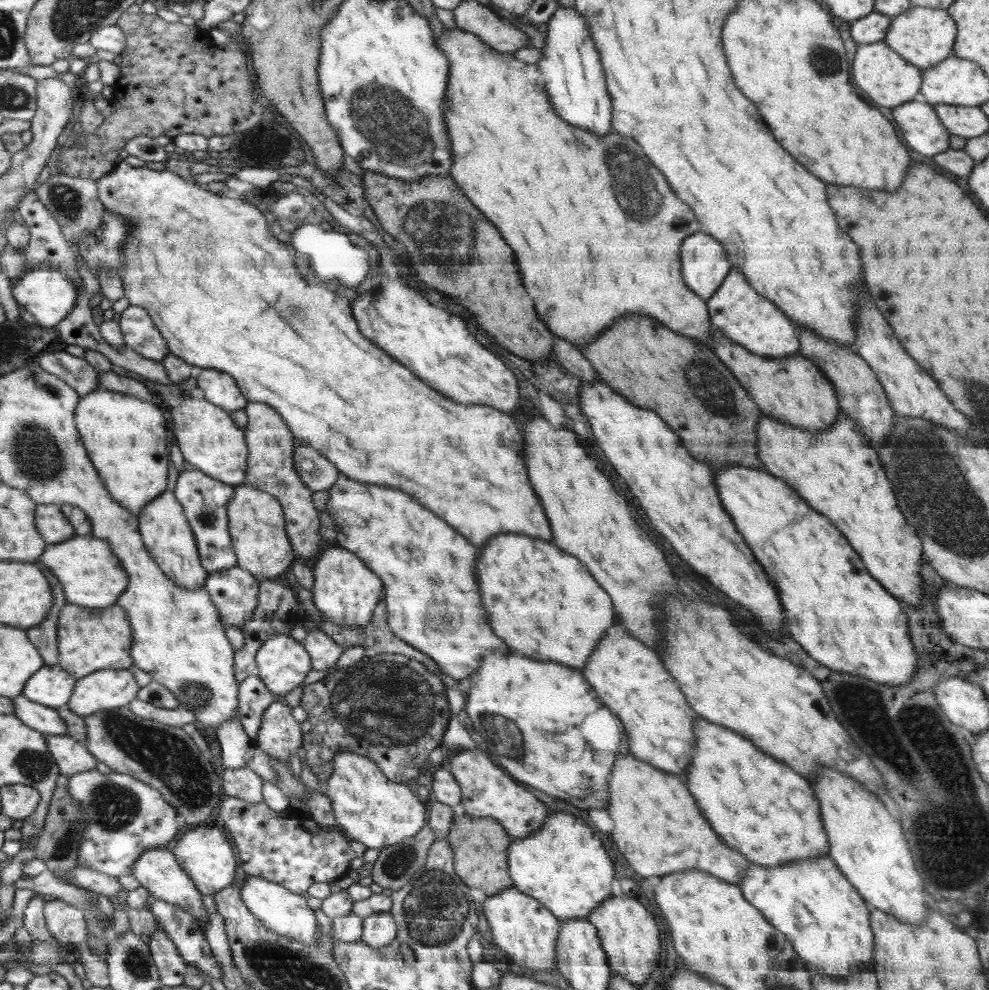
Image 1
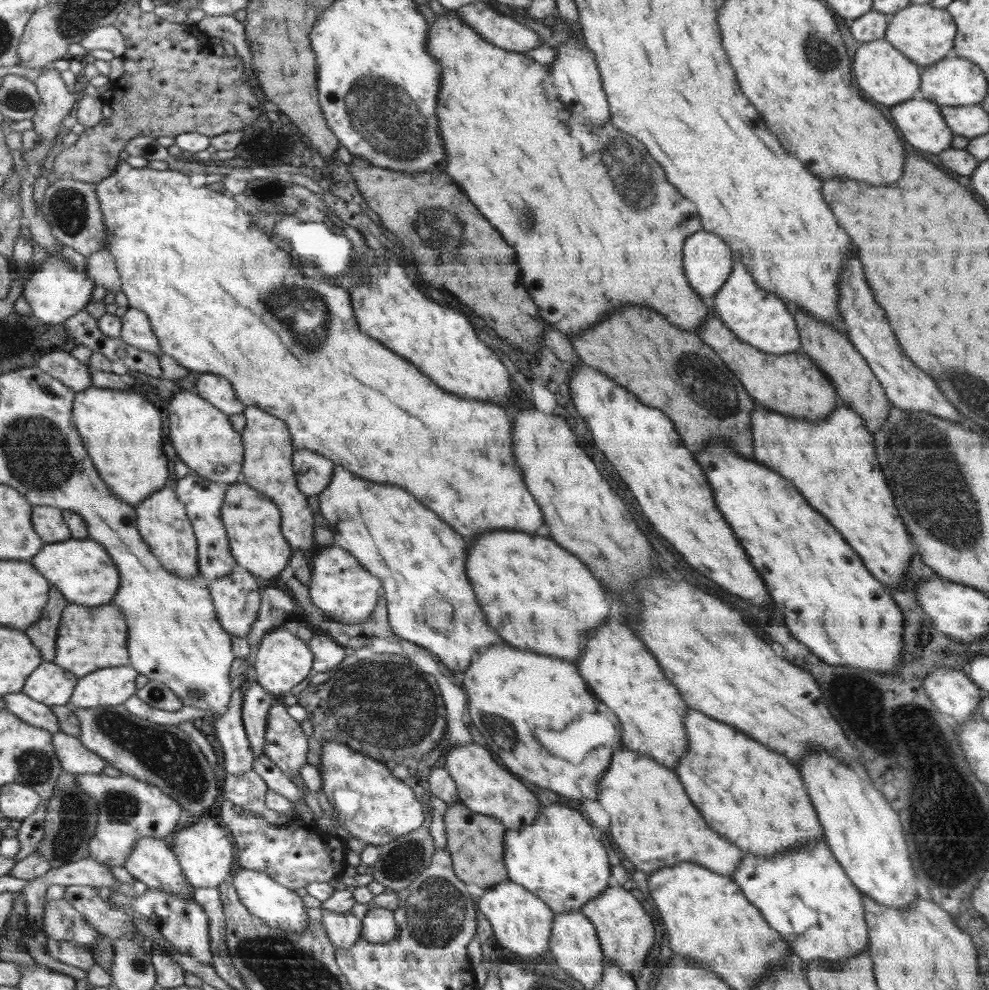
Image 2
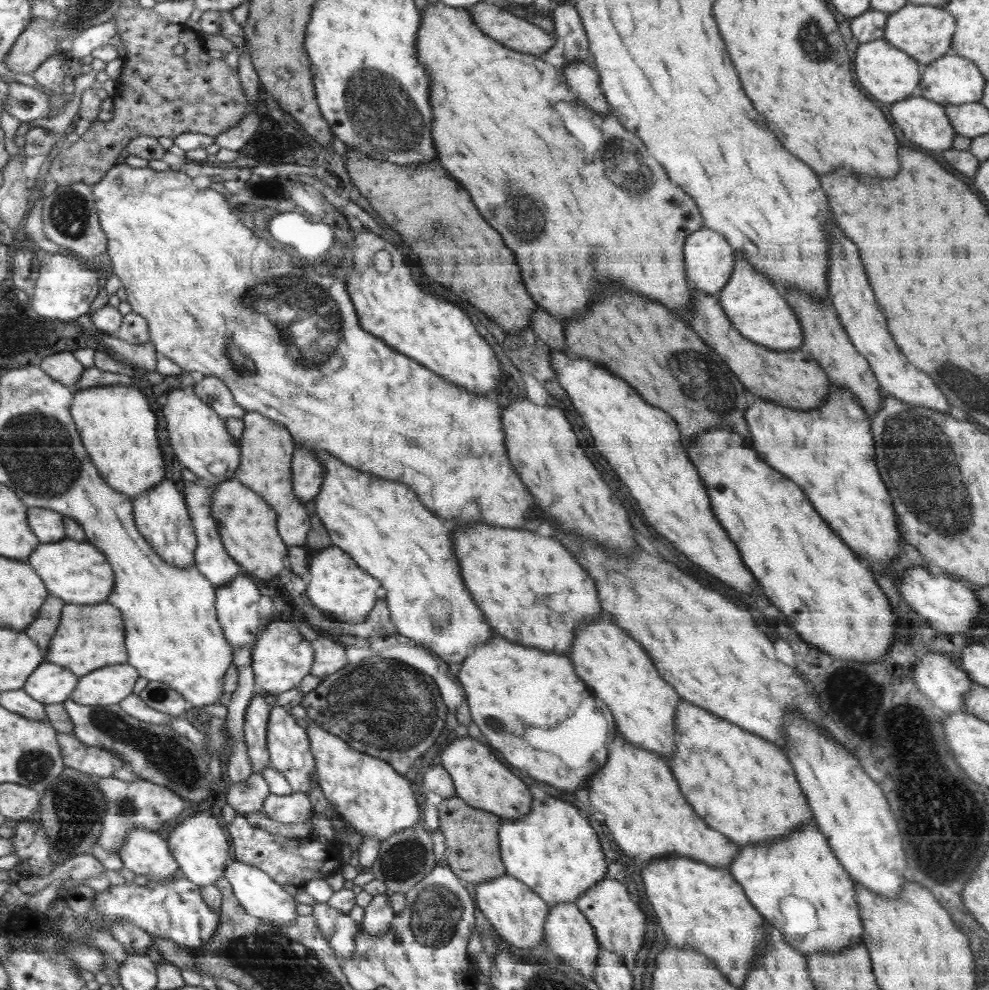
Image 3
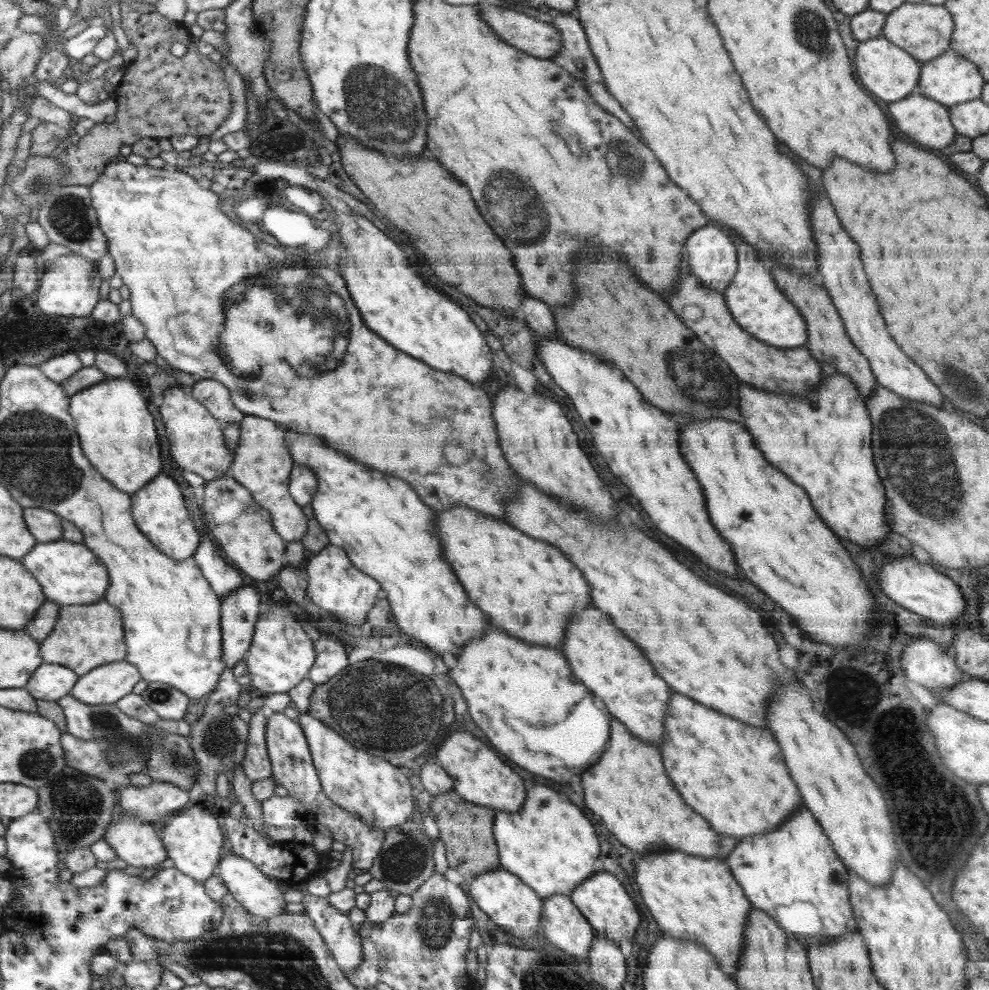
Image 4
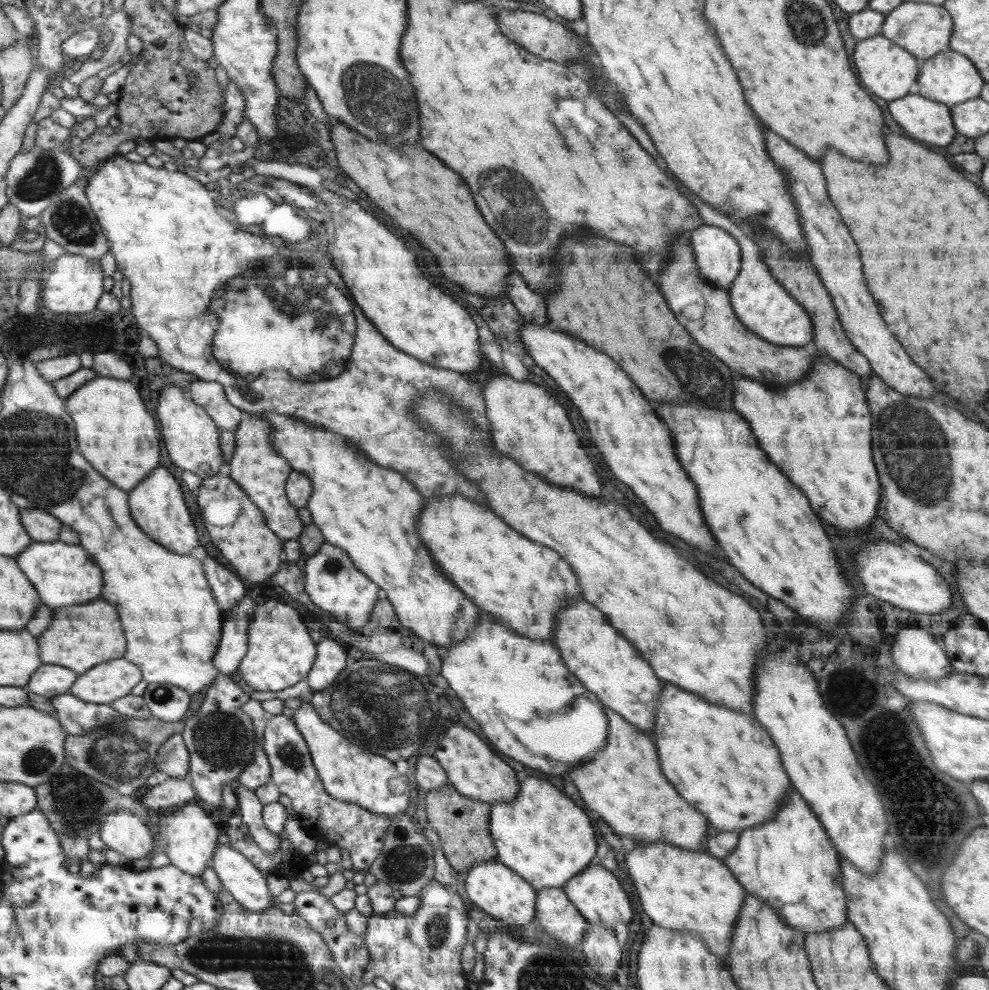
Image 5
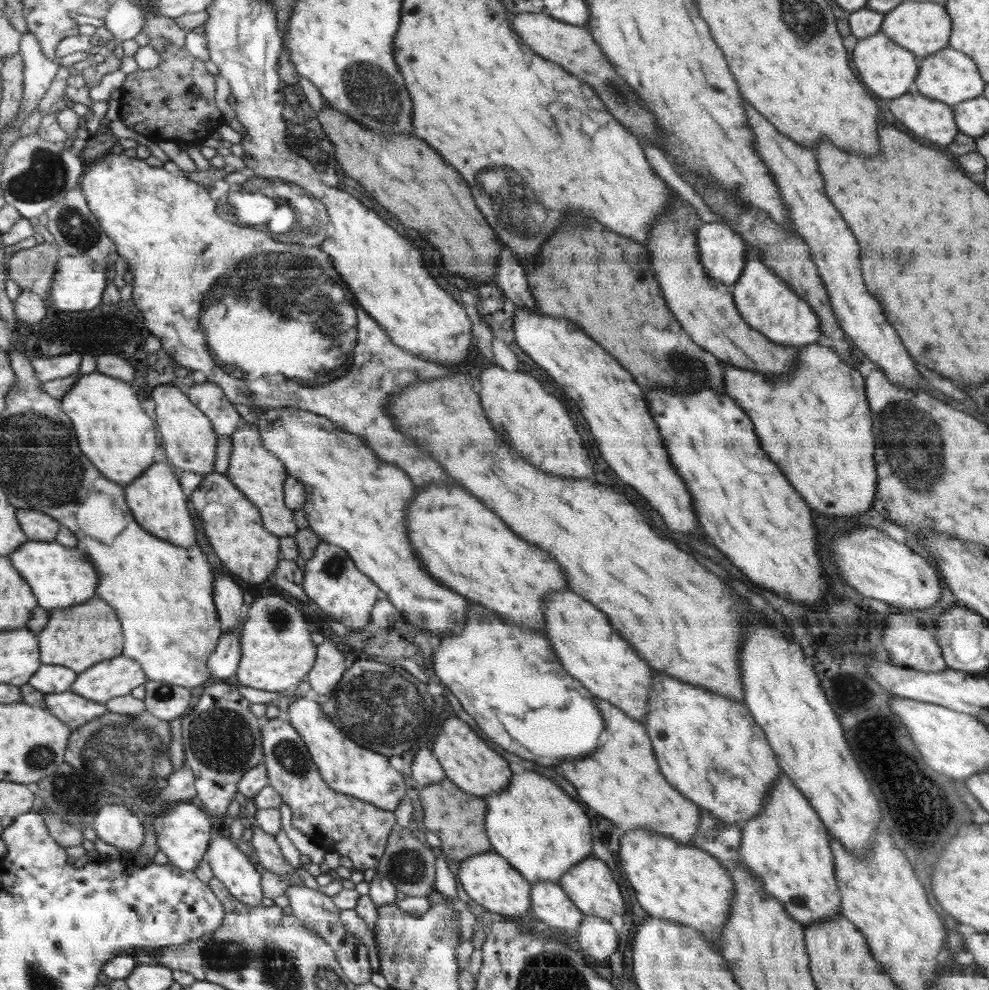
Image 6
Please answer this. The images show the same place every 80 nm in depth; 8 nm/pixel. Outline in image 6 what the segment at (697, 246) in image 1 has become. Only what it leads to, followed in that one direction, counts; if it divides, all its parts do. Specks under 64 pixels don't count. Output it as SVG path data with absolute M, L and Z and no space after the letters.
M720 222L700 224L698 228L699 254L707 274L734 286L747 264L747 250L738 233L732 234L731 227Z

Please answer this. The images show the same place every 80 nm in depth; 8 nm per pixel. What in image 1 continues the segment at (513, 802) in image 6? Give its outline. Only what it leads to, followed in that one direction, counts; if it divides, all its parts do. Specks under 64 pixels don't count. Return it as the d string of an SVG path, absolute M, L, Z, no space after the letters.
M554 812L548 815L543 829L524 839L511 840L510 852L508 853L508 866L514 886L531 895L532 898L540 900L548 911L552 912L561 922L568 919L588 919L592 910L596 909L602 902L612 897L610 882L614 878L614 866L608 858L606 850L602 848L602 840L594 840L592 830L586 826L586 819L574 818L572 814Z

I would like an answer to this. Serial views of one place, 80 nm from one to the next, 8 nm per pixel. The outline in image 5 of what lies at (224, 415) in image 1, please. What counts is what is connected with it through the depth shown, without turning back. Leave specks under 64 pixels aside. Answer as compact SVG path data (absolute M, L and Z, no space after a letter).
M166 385L160 393L157 415L164 433L165 448L172 462L184 471L190 471L203 479L222 471L223 452L219 441L220 430L203 406L188 400L182 389Z

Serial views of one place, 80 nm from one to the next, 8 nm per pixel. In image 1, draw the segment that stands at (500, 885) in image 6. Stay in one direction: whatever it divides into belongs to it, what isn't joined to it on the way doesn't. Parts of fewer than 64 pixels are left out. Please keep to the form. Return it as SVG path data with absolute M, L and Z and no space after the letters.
M514 885L488 896L484 903L484 915L488 921L496 946L509 954L510 963L519 972L527 970L550 970L555 967L555 952L558 948L559 928L562 922L540 900L524 894Z

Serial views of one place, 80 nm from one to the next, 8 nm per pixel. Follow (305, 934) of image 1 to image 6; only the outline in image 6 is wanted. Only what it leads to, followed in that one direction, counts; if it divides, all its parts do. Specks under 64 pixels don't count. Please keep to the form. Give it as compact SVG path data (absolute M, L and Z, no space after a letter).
M218 834L211 836L208 851L203 858L210 866L216 879L224 883L234 898L248 907L258 907L262 902L261 874L256 871L255 863L236 847L231 838L224 838Z

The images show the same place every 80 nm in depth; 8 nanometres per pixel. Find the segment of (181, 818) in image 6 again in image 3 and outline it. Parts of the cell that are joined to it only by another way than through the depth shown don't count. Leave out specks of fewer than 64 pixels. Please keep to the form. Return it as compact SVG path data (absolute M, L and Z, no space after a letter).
M196 812L196 816L185 818L176 824L166 840L168 850L179 863L179 872L201 886L214 885L223 876L226 862L230 858L230 844L220 822L210 812Z

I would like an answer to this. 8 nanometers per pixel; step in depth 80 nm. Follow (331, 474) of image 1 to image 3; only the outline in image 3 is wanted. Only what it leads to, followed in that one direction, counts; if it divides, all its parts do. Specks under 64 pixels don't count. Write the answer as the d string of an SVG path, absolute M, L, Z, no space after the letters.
M296 448L291 460L294 494L308 502L318 496L326 470L323 463L306 449Z

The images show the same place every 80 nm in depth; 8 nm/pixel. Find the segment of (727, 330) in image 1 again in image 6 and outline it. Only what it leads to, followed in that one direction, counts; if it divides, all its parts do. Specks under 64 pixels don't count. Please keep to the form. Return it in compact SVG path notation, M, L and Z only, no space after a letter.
M752 245L747 250L747 264L739 281L732 286L735 305L739 314L754 329L766 334L774 343L792 344L800 348L800 344L816 343L820 338L820 320L814 308L800 299L788 284L784 283L760 258Z

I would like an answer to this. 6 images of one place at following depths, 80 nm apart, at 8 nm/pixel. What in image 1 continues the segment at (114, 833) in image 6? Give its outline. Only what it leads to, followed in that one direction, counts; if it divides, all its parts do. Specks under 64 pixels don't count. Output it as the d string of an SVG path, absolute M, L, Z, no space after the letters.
M162 847L149 849L139 856L139 860L133 865L131 872L134 878L144 888L149 890L149 894L166 901L166 903L178 905L178 907L184 908L184 911L187 913L196 916L205 933L209 919L208 914L206 914L206 908L202 904L201 892L195 886L195 883L192 882L187 871L179 865L179 861L175 858L174 852Z

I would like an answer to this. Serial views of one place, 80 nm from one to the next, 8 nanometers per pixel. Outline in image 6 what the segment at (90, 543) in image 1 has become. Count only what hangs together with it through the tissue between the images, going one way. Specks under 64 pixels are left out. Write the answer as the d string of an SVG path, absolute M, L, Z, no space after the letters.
M28 540L8 556L12 558L10 562L16 562L15 569L24 574L26 582L30 582L32 592L36 590L34 595L39 606L56 609L80 605L96 596L100 574L84 557L80 549L62 546L55 540L52 542Z

